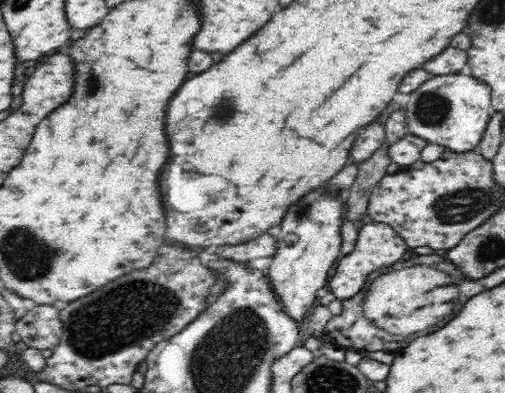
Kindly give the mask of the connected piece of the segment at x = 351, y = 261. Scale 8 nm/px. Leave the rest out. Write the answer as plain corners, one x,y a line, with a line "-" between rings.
383,223
364,225
363,229
359,230
358,243
355,244
353,251
337,263
333,277
328,281
330,292
341,301
351,299
363,289
371,272
401,261
408,250
405,240
391,226

